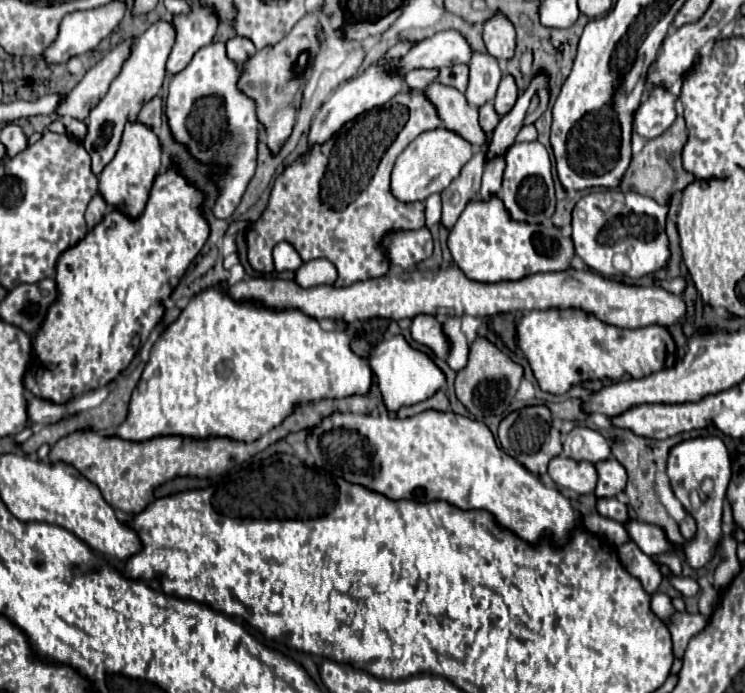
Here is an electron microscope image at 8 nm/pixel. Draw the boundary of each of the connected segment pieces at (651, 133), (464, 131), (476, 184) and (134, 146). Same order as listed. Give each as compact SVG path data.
M662 87L644 95L638 113L634 113L634 133L650 139L662 135L676 119L674 99L676 97Z
M434 81L424 89L424 95L426 99L430 99L442 125L448 131L462 135L466 141L470 141L476 147L486 145L488 137L478 125L478 109L468 105L466 97L458 89L450 89Z
M476 151L474 157L462 167L460 175L442 191L442 225L446 229L452 229L466 205L478 197L484 165L484 151Z
M128 123L124 129L122 143L120 143L116 157L100 173L102 199L112 209L126 213L130 219L140 217L140 213L146 207L152 183L160 171L160 157L162 157L162 151L160 151L160 143L158 143L158 137L154 135L154 131L140 123Z

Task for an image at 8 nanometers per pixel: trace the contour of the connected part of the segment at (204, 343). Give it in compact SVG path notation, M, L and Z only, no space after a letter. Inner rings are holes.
M212 287L212 289L196 295L194 299L190 299L184 305L180 317L160 333L158 341L154 343L150 361L146 363L146 369L144 369L144 373L140 377L140 383L136 385L136 389L132 393L128 419L114 433L108 434L108 436L120 437L124 441L136 441L136 443L148 441L148 439L154 439L154 437L166 437L166 435L180 435L180 437L190 437L190 439L228 437L228 439L234 439L234 441L244 441L244 443L258 441L262 435L266 435L268 431L278 427L290 413L294 413L304 403L314 403L314 401L320 401L320 399L342 399L342 397L350 397L350 395L370 393L372 369L370 369L366 359L358 357L350 349L352 335L354 335L352 325L336 327L332 331L324 331L316 319L304 315L302 311L296 311L296 309L272 311L272 309L264 309L264 307L252 305L252 303L236 303L224 293L224 287Z

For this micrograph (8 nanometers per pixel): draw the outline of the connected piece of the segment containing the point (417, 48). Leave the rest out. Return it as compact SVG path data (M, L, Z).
M442 31L416 43L404 57L392 63L392 71L408 73L410 69L442 69L454 63L468 63L470 57L470 45L458 31Z

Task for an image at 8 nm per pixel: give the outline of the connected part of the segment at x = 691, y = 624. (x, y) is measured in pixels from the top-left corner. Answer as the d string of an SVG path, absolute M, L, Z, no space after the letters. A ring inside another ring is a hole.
M676 613L672 619L672 625L668 627L672 633L672 641L674 641L674 655L682 657L684 649L690 641L690 637L694 637L696 633L700 633L706 625L708 625L708 617L704 615L690 615L690 613Z

